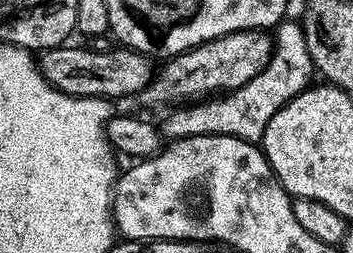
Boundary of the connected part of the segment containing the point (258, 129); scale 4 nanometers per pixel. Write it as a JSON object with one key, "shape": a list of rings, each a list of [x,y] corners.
{"shape":[[[284,20],[274,27],[273,49],[269,64],[265,64],[265,68],[261,68],[261,72],[257,72],[257,76],[253,76],[253,80],[249,80],[249,84],[224,93],[222,96],[213,96],[208,100],[196,101],[194,104],[176,105],[170,111],[172,114],[164,122],[161,122],[162,137],[167,140],[174,140],[189,136],[237,136],[246,142],[258,143],[263,137],[269,120],[273,120],[275,113],[285,104],[289,104],[289,100],[293,100],[301,91],[312,85],[314,78],[311,77],[316,77],[316,74],[315,65],[309,56],[309,44],[305,40],[302,21]]]}

